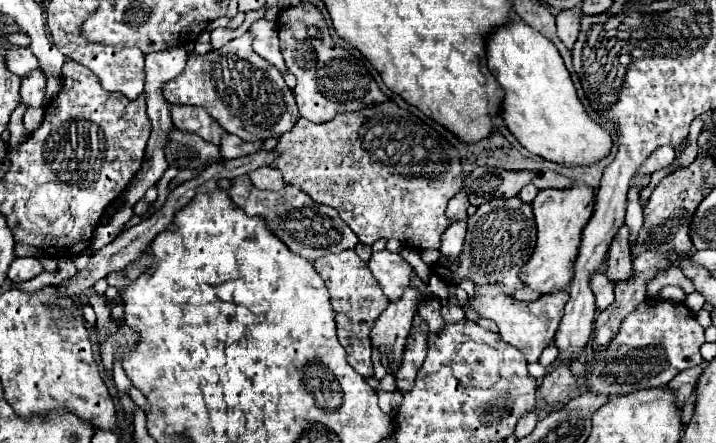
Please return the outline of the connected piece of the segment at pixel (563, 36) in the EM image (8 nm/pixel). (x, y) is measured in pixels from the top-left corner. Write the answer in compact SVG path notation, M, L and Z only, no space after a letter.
M572 8L572 10L560 10L560 14L556 16L556 26L558 26L558 36L560 40L566 44L566 48L570 50L578 38L578 30L580 30L580 16L582 10L580 8Z

